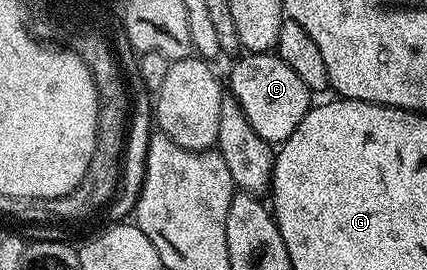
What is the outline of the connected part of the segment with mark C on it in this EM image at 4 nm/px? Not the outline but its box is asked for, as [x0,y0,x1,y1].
[227,53,309,145]

